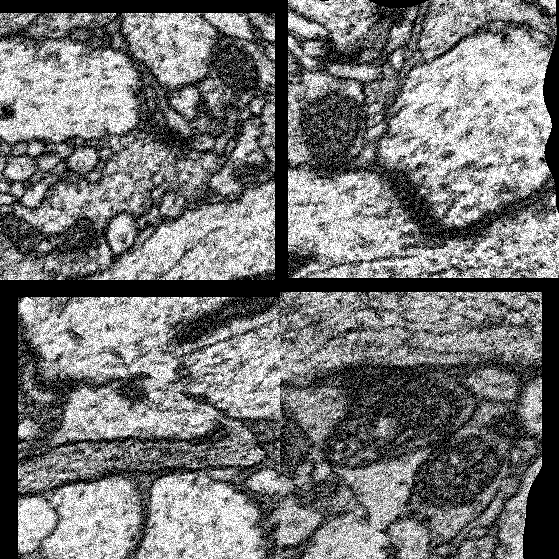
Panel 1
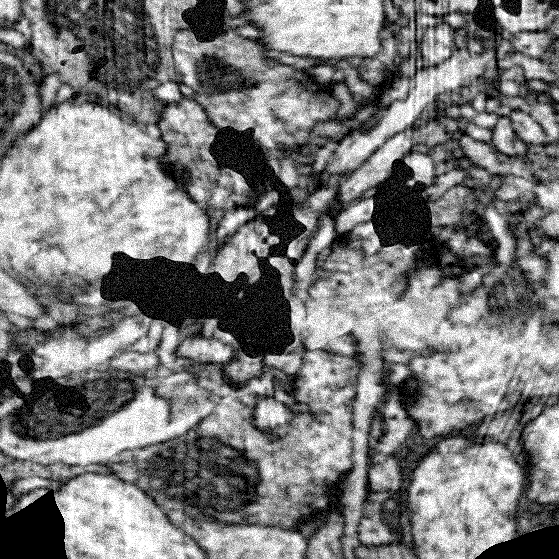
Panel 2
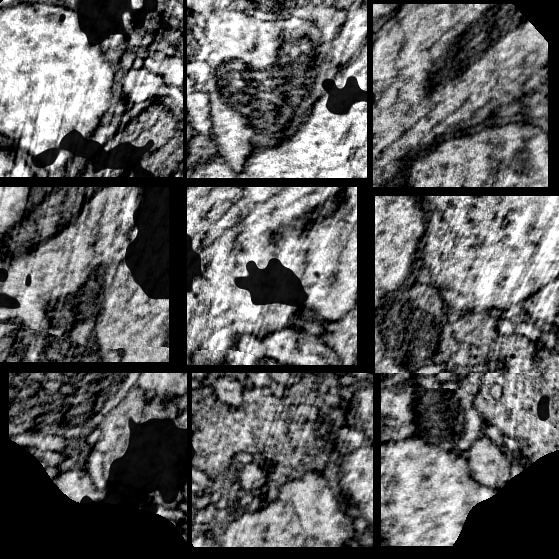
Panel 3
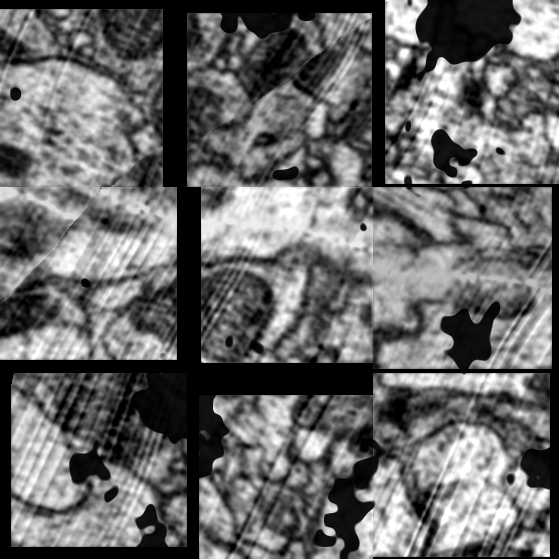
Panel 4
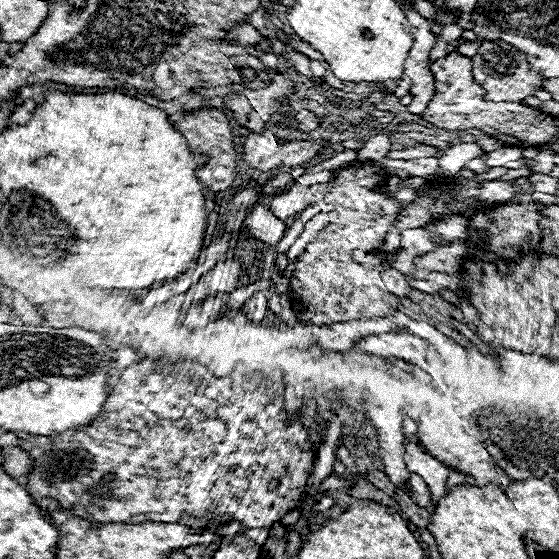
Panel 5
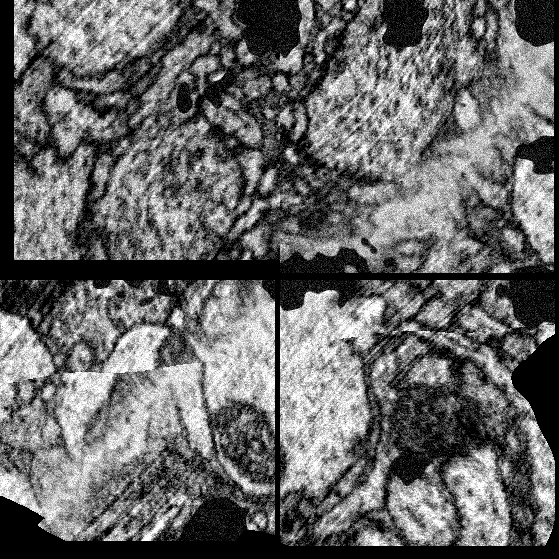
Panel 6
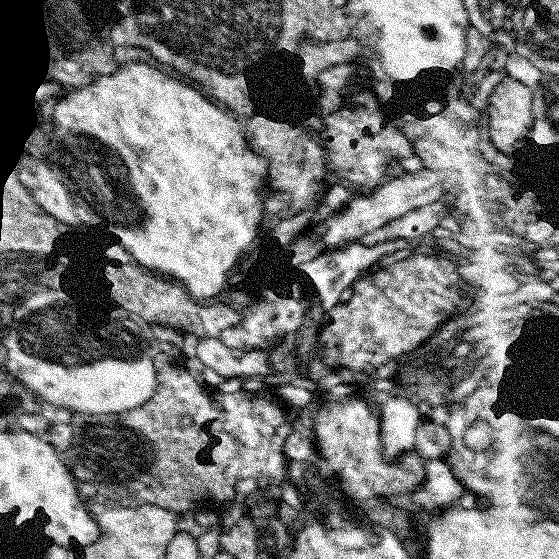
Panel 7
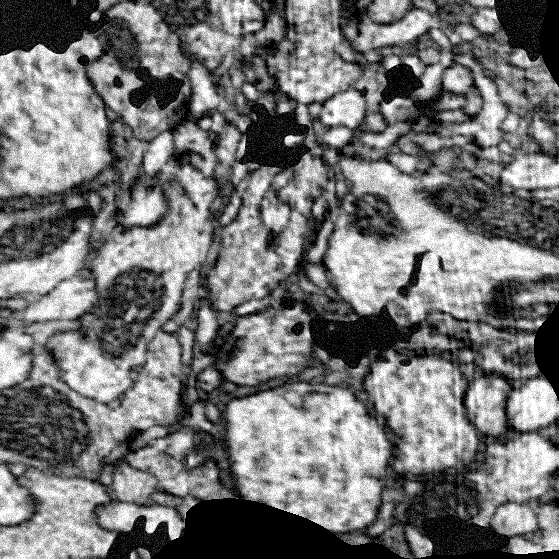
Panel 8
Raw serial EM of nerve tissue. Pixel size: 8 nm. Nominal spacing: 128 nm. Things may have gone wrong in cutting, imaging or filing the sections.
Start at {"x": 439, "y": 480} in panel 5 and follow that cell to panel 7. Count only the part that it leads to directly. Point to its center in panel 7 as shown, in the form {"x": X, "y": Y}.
{"x": 442, "y": 489}

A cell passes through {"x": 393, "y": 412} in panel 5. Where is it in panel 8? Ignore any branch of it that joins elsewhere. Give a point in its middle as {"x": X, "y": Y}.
{"x": 317, "y": 275}

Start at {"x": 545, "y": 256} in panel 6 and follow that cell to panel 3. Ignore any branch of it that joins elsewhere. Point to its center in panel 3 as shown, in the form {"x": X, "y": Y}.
{"x": 415, "y": 489}

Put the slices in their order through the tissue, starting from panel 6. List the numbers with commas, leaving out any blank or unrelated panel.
6, 5, 7, 2, 8, 4, 3, 1

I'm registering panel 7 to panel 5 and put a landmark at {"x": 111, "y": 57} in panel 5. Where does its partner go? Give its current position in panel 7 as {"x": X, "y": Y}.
{"x": 198, "y": 63}

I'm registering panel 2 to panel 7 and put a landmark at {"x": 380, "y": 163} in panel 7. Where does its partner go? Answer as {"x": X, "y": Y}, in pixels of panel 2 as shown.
{"x": 311, "y": 149}

